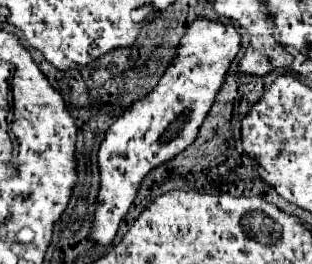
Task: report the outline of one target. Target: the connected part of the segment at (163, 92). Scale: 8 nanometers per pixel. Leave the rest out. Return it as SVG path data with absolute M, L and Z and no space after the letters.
M197 17L179 41L173 61L167 65L157 87L135 101L109 127L99 149L101 189L97 195L97 211L93 219L91 239L109 245L117 233L121 219L127 215L141 181L159 165L171 161L185 151L199 133L219 89L225 83L231 61L241 47L241 35L233 25L223 25L207 17Z

